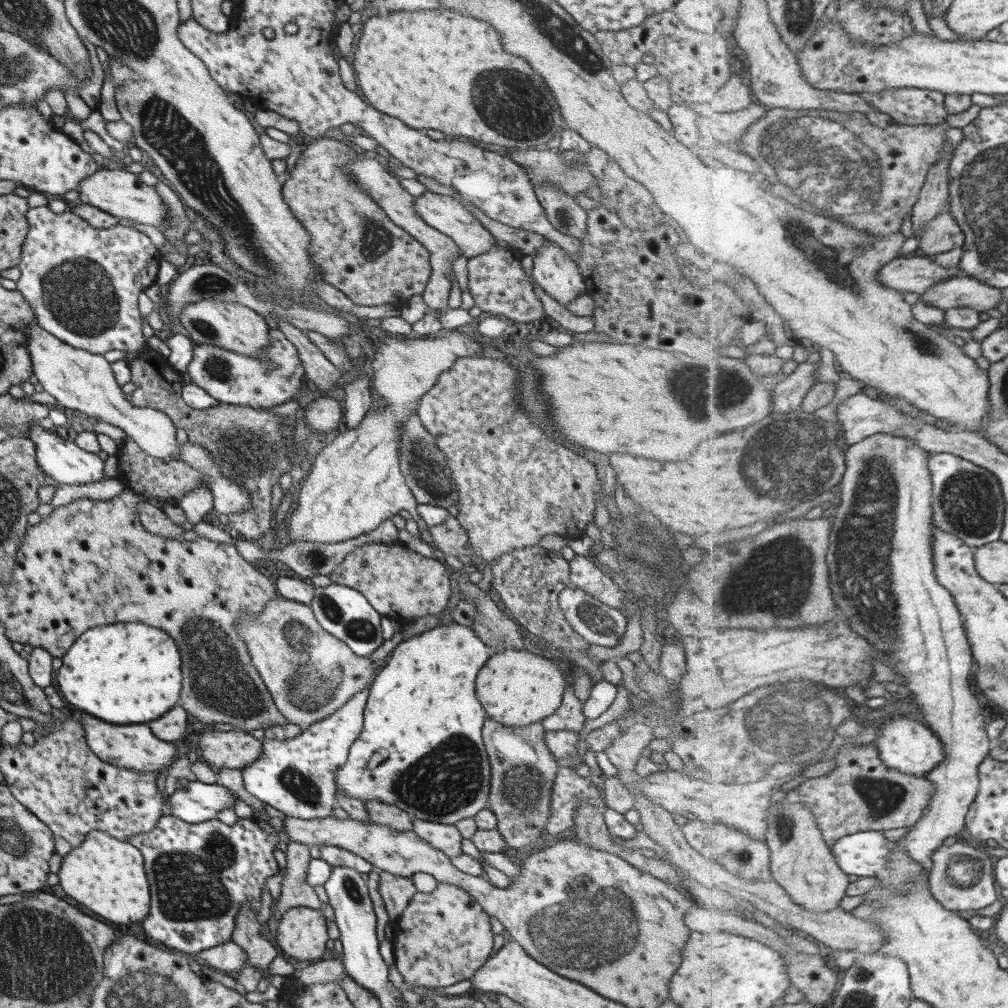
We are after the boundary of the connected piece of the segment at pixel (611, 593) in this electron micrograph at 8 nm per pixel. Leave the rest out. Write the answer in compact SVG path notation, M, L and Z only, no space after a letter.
M575 555L568 566L568 583L589 594L609 609L619 611L622 606L623 591L601 572L587 557Z

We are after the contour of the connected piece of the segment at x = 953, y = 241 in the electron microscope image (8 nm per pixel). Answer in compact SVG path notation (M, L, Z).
M945 209L922 230L917 239L925 254L936 255L964 246L965 235L951 212Z

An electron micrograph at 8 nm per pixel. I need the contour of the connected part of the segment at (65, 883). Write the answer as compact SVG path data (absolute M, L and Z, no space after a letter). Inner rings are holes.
M92 831L62 859L56 873L59 886L87 910L115 924L139 924L147 916L150 896L142 854L127 840L117 840L105 832Z

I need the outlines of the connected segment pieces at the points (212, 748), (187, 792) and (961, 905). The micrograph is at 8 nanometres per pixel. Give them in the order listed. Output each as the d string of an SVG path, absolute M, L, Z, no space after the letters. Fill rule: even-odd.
M241 730L212 731L199 734L196 743L198 758L205 761L215 771L221 768L237 768L241 770L251 764L262 753L262 741L255 739L249 732Z
M197 779L181 780L171 795L164 794L164 802L171 807L169 815L189 824L211 820L222 808L232 808L237 794L225 786L205 784Z
M959 840L952 846L943 846L933 851L933 866L927 875L927 883L935 900L939 900L947 910L973 911L987 908L1001 899L997 893L996 878L993 874L991 855L976 843Z

